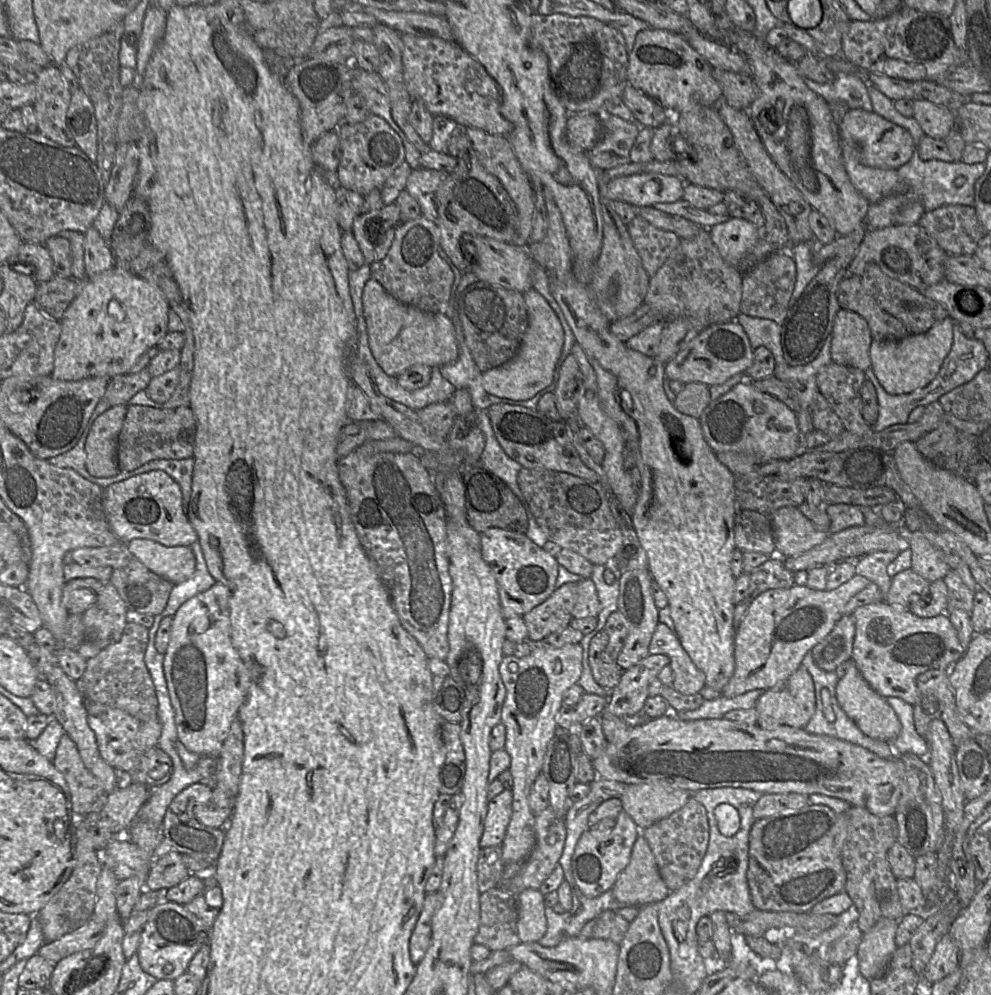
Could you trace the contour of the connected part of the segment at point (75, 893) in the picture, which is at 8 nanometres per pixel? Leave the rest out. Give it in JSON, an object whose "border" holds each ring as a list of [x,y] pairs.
{"border":[[[72,814],[72,823],[77,831],[77,842],[75,844],[76,867],[60,890],[37,913],[46,942],[53,942],[84,925],[91,918],[95,908],[96,886],[102,869],[102,857],[101,851],[97,851],[93,847],[81,816],[83,815]]]}

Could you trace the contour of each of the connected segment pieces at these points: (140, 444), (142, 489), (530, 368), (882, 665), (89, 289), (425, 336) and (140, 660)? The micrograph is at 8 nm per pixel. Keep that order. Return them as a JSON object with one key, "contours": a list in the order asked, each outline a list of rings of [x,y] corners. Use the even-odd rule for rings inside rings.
{"contours":[[[[128,405],[118,437],[117,462],[120,471],[133,471],[152,460],[193,458],[196,429],[196,418],[189,407],[156,409]]],[[[148,471],[109,485],[102,491],[102,508],[119,541],[141,538],[173,547],[190,546],[197,540],[183,509],[181,488],[164,471]]],[[[533,287],[523,293],[528,326],[515,356],[503,365],[483,372],[482,385],[491,395],[511,400],[529,400],[553,381],[564,343],[564,330],[545,298]]],[[[886,601],[858,607],[852,614],[855,636],[852,660],[867,683],[882,697],[898,697],[915,705],[919,694],[916,678],[931,669],[950,669],[965,653],[957,632],[947,613],[932,618],[921,618],[902,606],[893,606]]],[[[113,266],[107,271],[80,282],[78,294],[60,320],[61,334],[54,351],[51,376],[66,381],[89,377],[106,377],[127,374],[137,360],[150,348],[156,347],[168,333],[169,303],[159,287]]],[[[373,278],[364,286],[362,304],[370,351],[386,375],[397,377],[415,365],[440,368],[458,358],[455,328],[446,314],[429,313],[404,304]]],[[[127,622],[121,638],[87,659],[79,685],[86,700],[126,711],[140,722],[158,718],[158,700],[151,675],[144,662],[149,629]]]]}

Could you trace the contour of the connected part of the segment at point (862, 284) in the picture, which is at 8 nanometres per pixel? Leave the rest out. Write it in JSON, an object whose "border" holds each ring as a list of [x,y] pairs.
{"border":[[[870,264],[874,266],[874,276],[847,275],[838,285],[837,300],[840,308],[853,311],[867,321],[872,339],[901,340],[925,333],[936,323],[949,317],[940,303],[924,296],[910,285],[887,276],[877,264]]]}

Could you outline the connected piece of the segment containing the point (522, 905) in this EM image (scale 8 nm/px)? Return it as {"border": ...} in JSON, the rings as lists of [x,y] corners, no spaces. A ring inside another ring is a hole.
{"border":[[[526,889],[516,896],[516,903],[520,942],[538,942],[547,930],[544,895],[538,889]]]}

